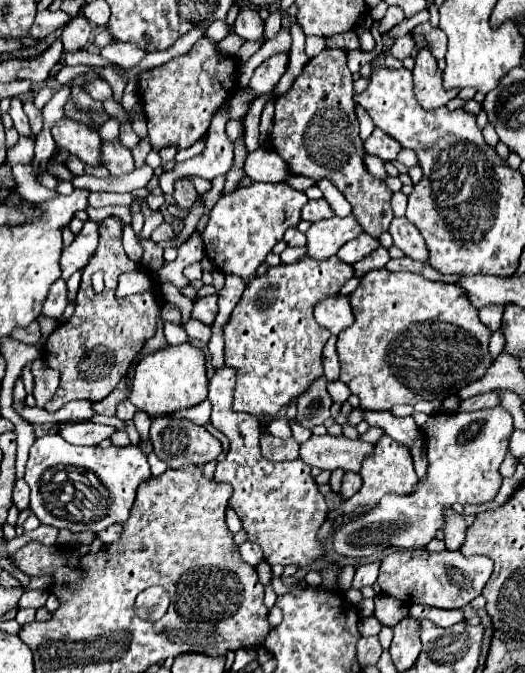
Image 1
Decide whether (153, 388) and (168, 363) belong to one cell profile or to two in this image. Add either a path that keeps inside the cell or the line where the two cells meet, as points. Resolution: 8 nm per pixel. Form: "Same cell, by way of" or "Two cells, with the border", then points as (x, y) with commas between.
Same cell, by way of (161, 378)

